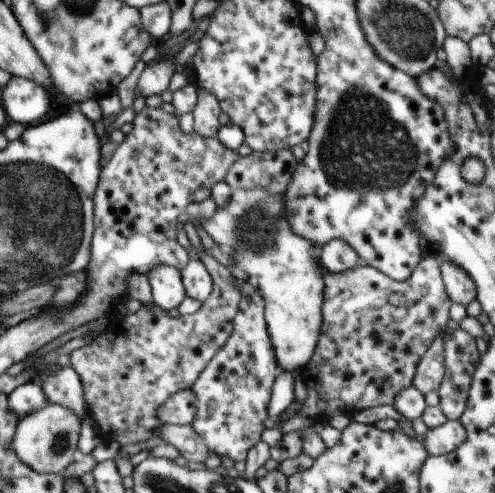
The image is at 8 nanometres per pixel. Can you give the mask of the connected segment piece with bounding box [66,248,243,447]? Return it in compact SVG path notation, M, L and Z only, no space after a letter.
M198 248L198 256L213 278L210 296L202 302L200 309L191 315L170 318L167 310L158 305L143 306L135 314L128 314L122 324L110 325L94 342L74 350L66 357L66 363L78 373L85 389L89 416L102 439L116 441L122 446L145 442L156 436L156 431L163 426L158 416L159 407L178 391L191 389L199 376L208 367L220 350L229 342L233 334L235 316L241 307L243 293L238 288L238 279L232 276L227 266Z

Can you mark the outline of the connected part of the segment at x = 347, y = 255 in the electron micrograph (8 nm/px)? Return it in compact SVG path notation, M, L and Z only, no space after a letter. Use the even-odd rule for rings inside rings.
M332 239L321 246L322 254L319 260L321 266L329 272L342 272L361 265L358 253L350 248L344 240Z

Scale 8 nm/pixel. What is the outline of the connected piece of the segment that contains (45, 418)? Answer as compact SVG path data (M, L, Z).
M48 402L38 412L32 412L19 419L18 430L14 436L14 450L23 463L40 474L61 475L62 470L72 462L72 452L80 436L80 417L64 405Z

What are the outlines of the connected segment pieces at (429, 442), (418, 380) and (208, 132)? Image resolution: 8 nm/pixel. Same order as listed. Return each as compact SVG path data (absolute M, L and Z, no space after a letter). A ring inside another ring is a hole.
M446 421L438 428L428 429L424 434L424 448L429 455L445 455L454 452L466 440L466 430L458 421Z
M438 336L418 363L413 387L423 395L436 392L442 384L445 372L444 337Z
M198 90L198 102L192 113L194 130L202 138L216 137L219 131L219 116L222 113L218 98L208 90Z

